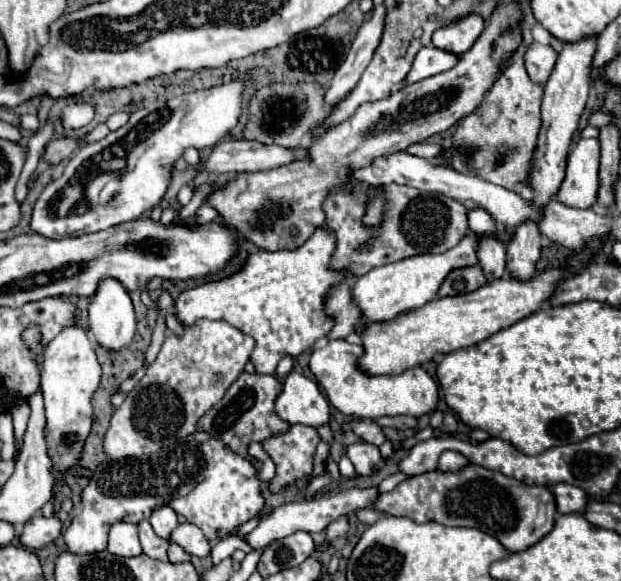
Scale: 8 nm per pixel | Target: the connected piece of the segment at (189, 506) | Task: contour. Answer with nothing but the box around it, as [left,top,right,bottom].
[63,433,263,555]

